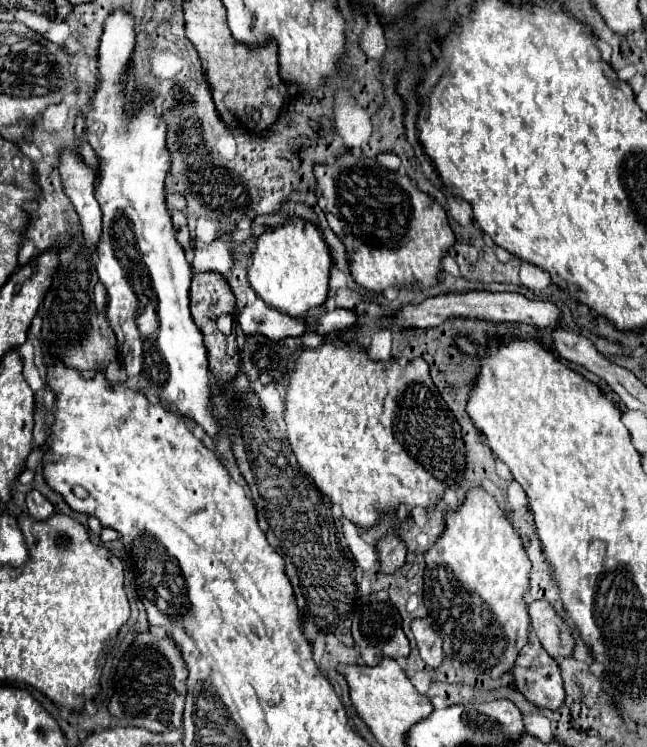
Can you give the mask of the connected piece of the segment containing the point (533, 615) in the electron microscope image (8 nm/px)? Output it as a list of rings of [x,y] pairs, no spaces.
[[[535,600],[529,604],[531,630],[541,640],[543,648],[551,658],[573,656],[575,640],[571,636],[571,628],[563,622],[563,618],[555,612],[555,608],[547,600]]]

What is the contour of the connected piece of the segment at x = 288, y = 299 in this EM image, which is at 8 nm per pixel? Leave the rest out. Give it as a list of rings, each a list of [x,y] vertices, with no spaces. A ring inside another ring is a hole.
[[[289,218],[281,226],[269,228],[257,238],[251,264],[247,266],[247,276],[249,284],[267,306],[273,306],[275,310],[281,310],[289,316],[303,318],[311,308],[321,308],[327,300],[329,268],[329,248],[313,222],[303,218]]]

